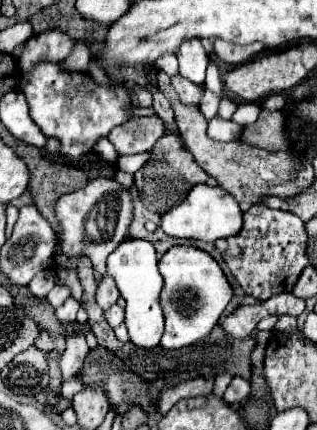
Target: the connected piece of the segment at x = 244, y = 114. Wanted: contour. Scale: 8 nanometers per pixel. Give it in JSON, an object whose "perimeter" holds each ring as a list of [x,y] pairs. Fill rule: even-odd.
{"perimeter":[[[241,103],[241,105],[237,107],[237,111],[233,113],[231,121],[239,123],[239,125],[249,125],[249,123],[257,121],[259,113],[261,113],[261,107],[259,107],[257,103]]]}

